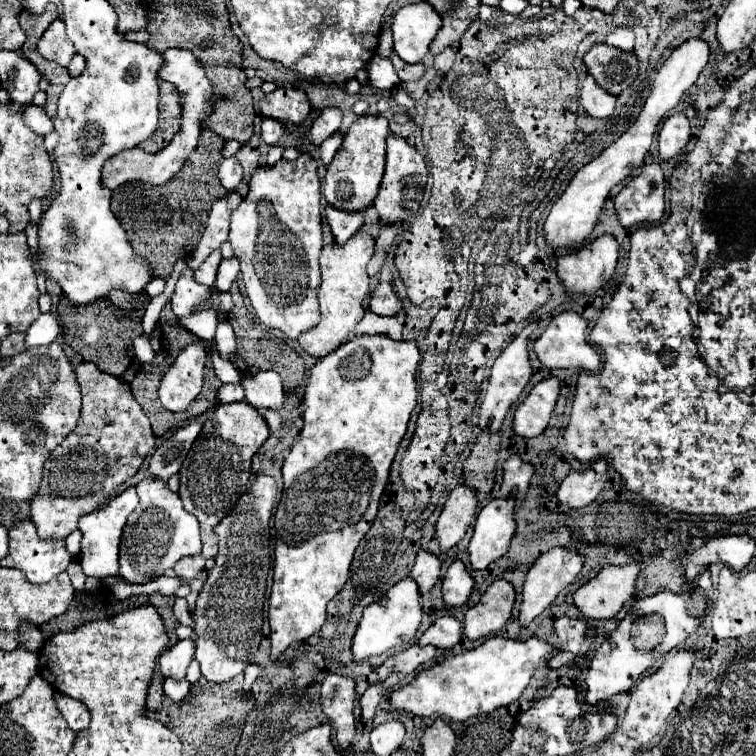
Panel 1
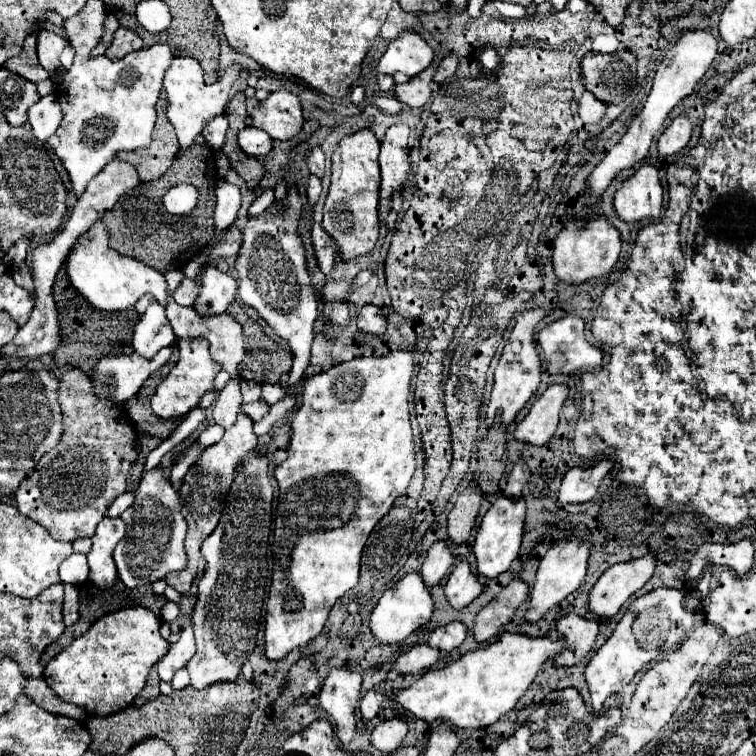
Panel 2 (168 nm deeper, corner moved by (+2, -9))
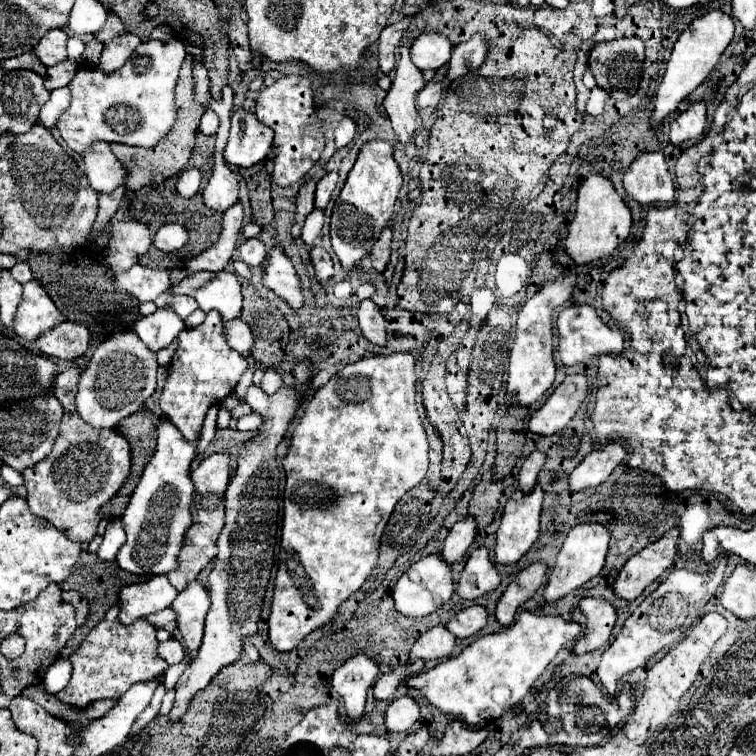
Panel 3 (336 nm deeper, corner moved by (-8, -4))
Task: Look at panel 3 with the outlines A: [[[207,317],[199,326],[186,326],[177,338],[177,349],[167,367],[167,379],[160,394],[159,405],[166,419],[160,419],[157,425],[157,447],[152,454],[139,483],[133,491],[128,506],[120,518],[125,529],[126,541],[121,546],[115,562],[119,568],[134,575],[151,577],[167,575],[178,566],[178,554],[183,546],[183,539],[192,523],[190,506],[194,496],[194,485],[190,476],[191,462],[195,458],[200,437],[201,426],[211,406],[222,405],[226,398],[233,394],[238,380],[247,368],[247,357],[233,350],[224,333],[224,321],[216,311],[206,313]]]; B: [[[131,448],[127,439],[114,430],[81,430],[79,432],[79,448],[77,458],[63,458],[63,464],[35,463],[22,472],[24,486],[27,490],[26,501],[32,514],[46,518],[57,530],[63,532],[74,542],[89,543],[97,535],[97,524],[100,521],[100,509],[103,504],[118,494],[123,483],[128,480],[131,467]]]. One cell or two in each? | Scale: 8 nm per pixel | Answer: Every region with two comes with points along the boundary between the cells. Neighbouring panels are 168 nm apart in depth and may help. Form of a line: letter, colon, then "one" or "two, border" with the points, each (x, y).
A: two, border (166, 419), (173, 424), (187, 441), (197, 440)
B: one

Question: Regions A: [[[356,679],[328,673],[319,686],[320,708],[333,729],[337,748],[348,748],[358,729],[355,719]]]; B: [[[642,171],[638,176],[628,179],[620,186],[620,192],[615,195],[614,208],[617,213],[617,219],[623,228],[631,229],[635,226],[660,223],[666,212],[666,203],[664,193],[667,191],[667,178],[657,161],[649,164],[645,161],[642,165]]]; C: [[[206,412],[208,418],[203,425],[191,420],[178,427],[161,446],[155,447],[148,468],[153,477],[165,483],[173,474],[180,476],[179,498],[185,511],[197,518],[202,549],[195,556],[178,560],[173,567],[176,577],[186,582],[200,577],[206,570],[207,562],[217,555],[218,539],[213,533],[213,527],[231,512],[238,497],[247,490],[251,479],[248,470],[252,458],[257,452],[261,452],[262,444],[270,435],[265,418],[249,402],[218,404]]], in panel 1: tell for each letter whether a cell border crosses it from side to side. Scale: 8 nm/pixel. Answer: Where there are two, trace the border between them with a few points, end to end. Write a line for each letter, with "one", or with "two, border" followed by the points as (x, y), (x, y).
A: one
B: one
C: two, border (202, 425), (200, 432), (181, 462), (178, 473)

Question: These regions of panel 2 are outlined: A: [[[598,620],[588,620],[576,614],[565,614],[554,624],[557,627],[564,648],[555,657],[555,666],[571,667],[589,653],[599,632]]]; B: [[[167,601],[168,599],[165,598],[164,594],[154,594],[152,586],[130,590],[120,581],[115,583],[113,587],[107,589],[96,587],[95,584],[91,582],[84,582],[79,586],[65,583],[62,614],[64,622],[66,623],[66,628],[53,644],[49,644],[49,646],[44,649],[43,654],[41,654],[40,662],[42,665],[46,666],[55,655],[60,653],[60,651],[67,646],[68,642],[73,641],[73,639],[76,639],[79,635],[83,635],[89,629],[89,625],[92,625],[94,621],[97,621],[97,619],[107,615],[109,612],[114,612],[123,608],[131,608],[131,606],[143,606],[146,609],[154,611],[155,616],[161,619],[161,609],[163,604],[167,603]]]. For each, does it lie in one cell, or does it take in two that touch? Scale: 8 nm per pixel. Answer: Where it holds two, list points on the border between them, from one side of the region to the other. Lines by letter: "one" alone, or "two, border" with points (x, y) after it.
A: one
B: two, border (78, 586), (77, 611), (79, 614), (74, 622), (66, 626)

